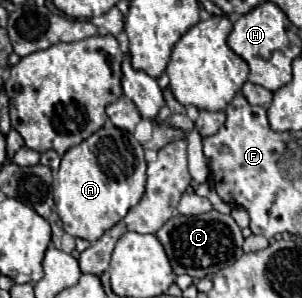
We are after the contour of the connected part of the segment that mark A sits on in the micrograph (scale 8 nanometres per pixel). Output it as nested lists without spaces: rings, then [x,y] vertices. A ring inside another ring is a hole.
[[[108,120],[98,132],[94,132],[90,138],[86,138],[78,146],[70,148],[62,156],[58,173],[52,182],[51,194],[55,212],[58,212],[64,230],[70,236],[78,236],[88,242],[96,242],[106,230],[110,230],[110,226],[114,226],[116,222],[120,222],[126,216],[128,208],[132,208],[140,202],[140,198],[144,194],[144,184],[146,184],[146,160],[144,160],[142,146],[132,138],[132,134],[126,134],[126,132],[114,128],[114,124],[110,124],[110,120]]]

